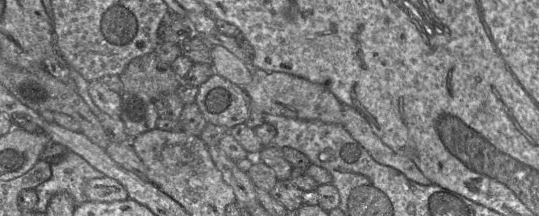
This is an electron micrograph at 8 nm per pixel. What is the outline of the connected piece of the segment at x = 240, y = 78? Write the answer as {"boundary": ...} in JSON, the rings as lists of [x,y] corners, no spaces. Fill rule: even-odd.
{"boundary":[[[222,46],[211,48],[213,72],[230,82],[245,87],[251,82],[252,74],[242,60]]]}

